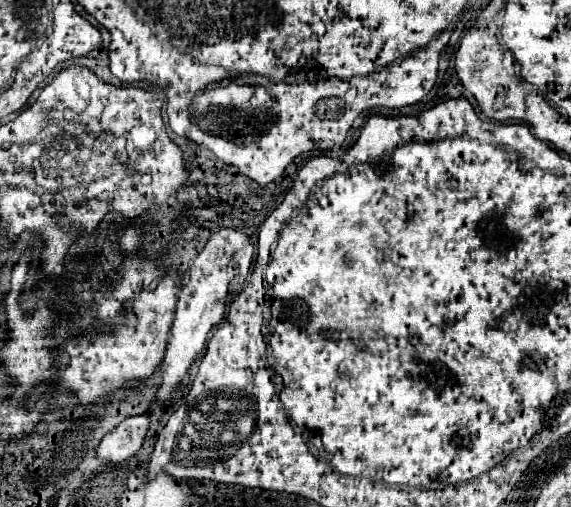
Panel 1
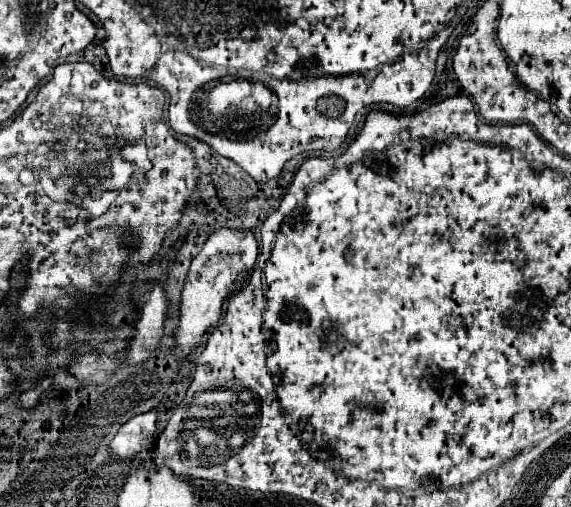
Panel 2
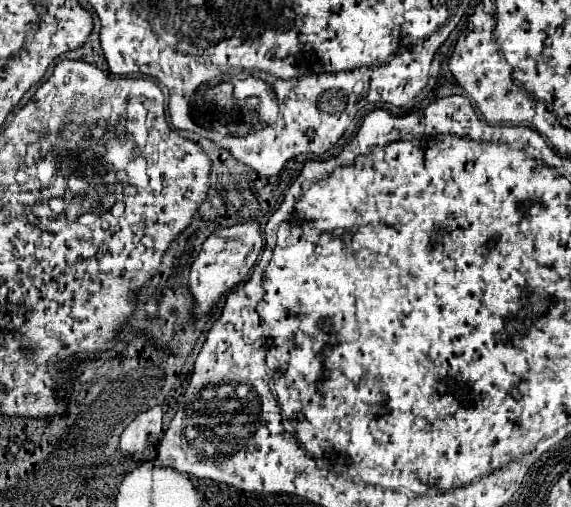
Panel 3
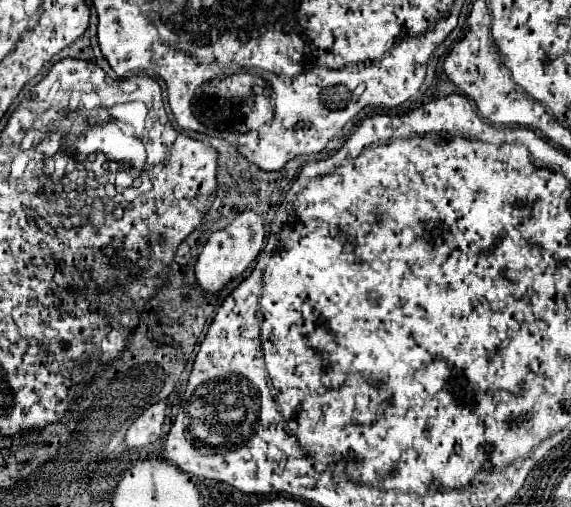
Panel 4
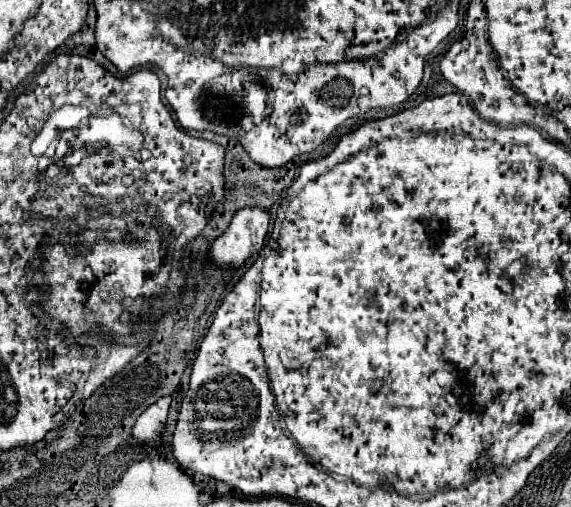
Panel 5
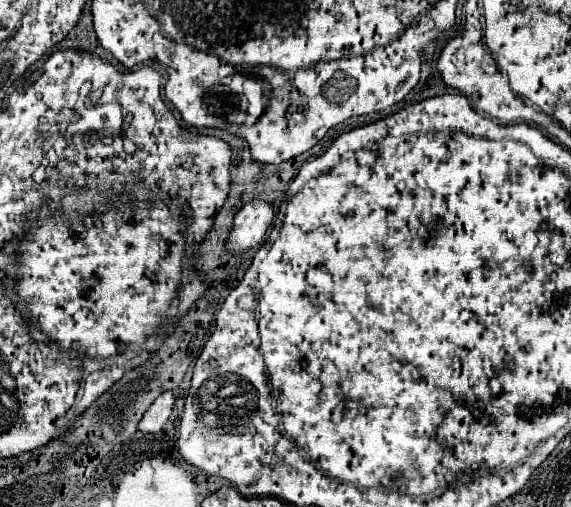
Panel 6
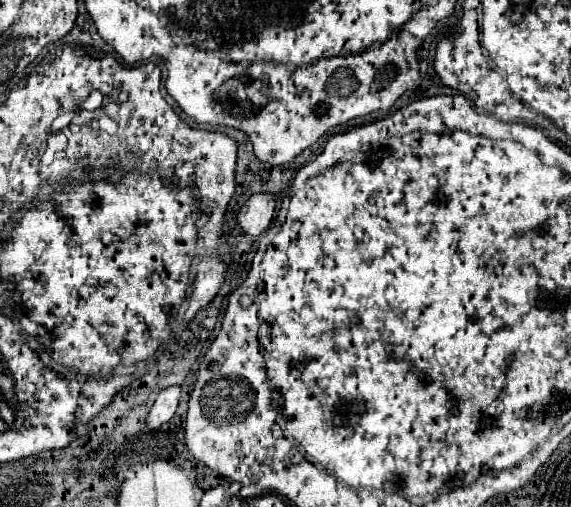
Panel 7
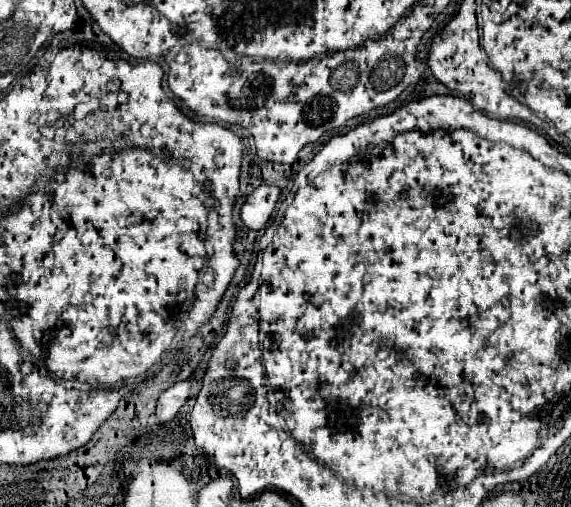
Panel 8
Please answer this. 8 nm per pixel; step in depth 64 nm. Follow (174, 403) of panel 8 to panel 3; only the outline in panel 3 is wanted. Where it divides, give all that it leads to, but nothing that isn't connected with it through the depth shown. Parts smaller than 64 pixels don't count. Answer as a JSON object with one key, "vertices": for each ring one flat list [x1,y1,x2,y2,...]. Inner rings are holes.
{"vertices":[[154,406,144,414,136,416,136,420,122,432,120,450,124,454,142,452,150,442,156,444,162,436,162,408]]}

